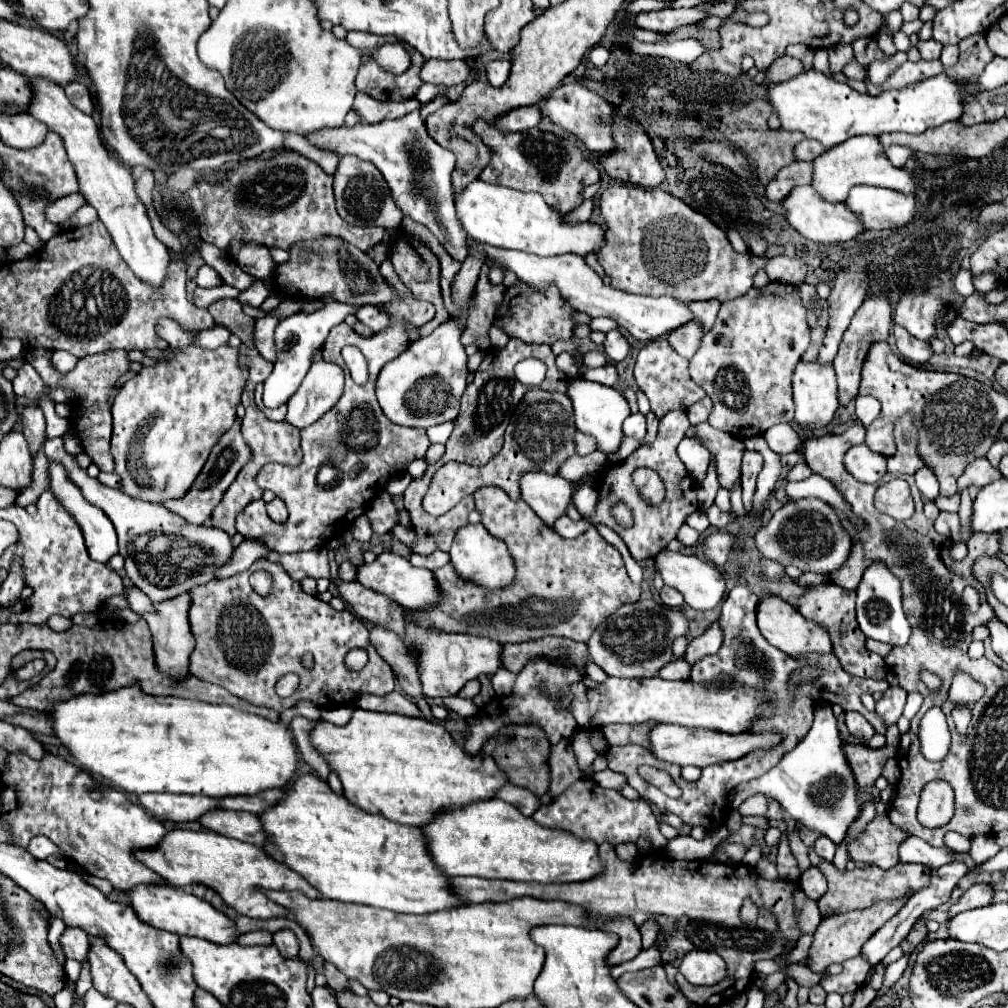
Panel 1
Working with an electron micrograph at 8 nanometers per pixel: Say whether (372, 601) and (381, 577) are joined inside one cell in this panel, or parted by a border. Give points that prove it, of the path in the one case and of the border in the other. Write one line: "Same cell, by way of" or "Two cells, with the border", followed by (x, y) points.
Two cells, with the border (356, 581), (359, 581), (364, 587), (383, 593), (385, 596), (391, 598), (391, 600), (398, 602), (400, 605), (403, 605), (408, 611)

